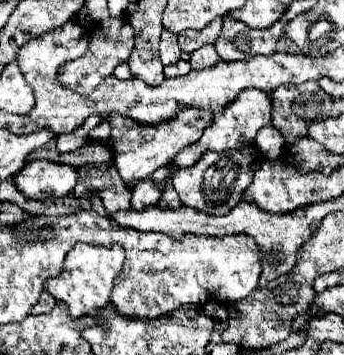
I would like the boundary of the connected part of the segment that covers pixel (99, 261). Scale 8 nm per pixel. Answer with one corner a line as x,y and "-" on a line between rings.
76,244
70,250
70,256
66,256
66,260
64,260
62,276
58,276
54,280
46,280
44,288
56,300
60,300
68,306
70,316
74,316
74,318
88,316
94,310
104,308
110,302
110,294
114,288
112,282
118,276
122,262
124,262
124,252
122,252
122,246
118,246
118,244
112,244
112,246

